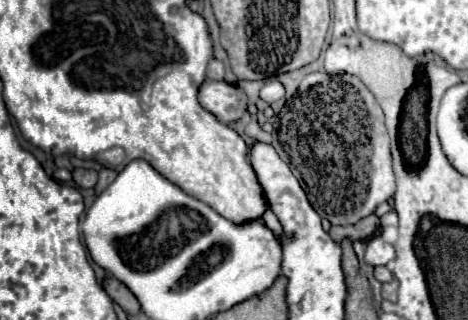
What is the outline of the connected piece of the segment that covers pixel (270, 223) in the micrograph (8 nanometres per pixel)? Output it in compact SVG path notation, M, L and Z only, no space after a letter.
M269 209L267 211L267 215L263 215L263 223L273 231L273 235L279 239L281 237L281 233L283 233L283 229L281 229L281 225L279 225L279 219L273 215L273 211Z

